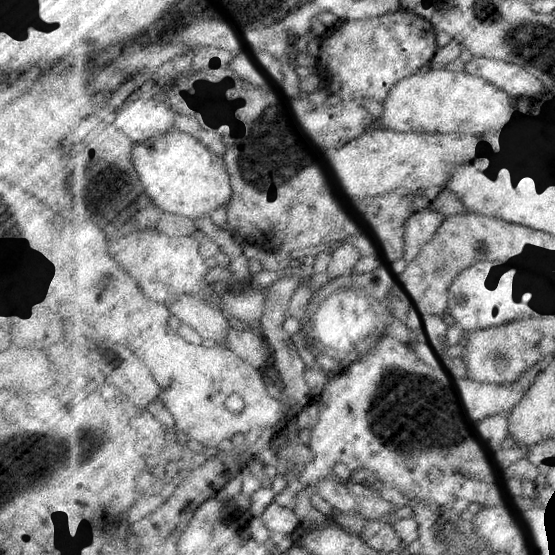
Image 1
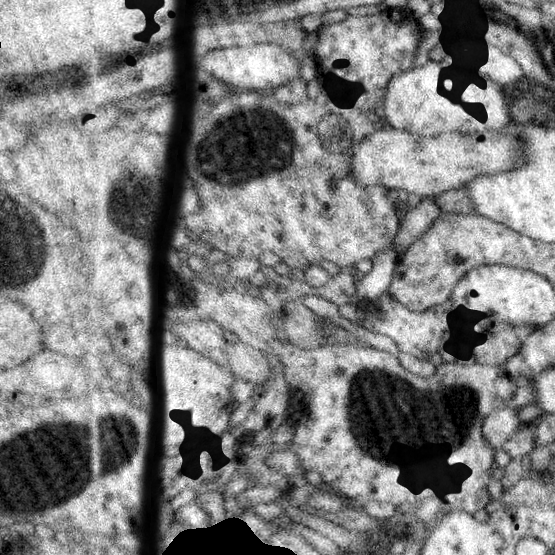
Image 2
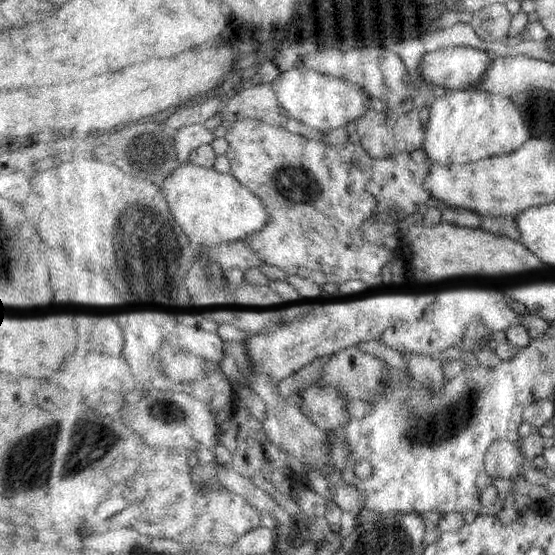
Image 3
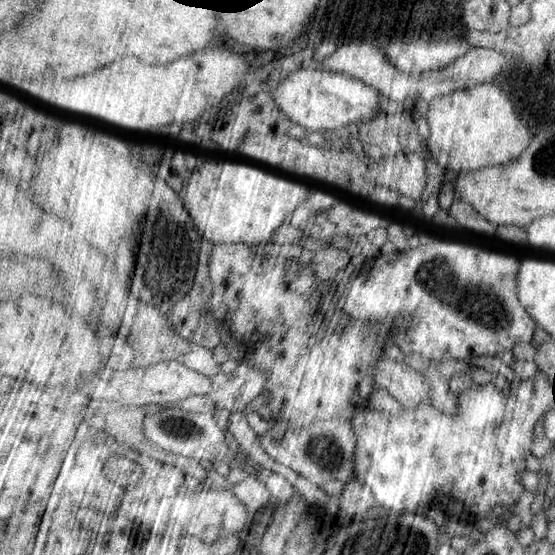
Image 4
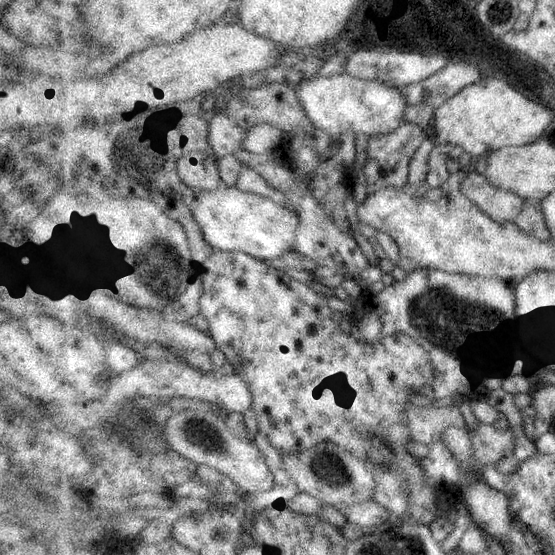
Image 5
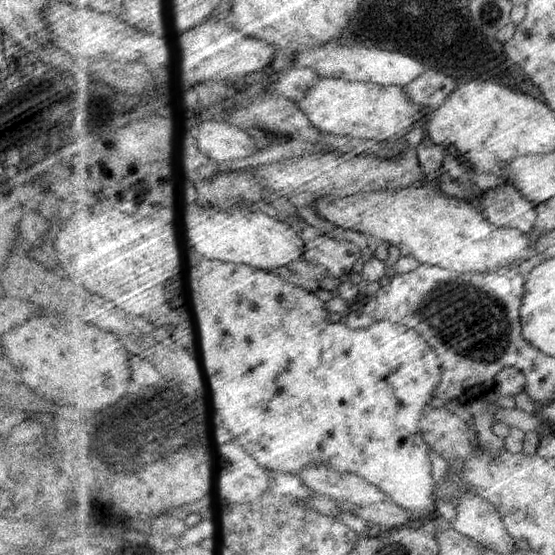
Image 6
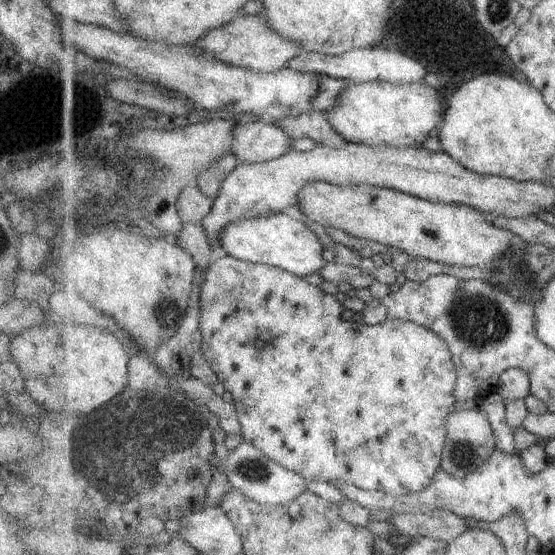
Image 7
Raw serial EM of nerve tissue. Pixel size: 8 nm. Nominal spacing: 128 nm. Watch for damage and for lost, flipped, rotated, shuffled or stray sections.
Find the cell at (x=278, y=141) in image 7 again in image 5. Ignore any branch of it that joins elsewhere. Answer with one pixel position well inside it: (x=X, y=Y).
(x=227, y=136)

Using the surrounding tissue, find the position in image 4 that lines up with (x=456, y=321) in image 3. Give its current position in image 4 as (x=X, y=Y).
(x=460, y=322)

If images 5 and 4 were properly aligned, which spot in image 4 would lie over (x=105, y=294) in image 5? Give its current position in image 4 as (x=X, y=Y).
(x=112, y=288)

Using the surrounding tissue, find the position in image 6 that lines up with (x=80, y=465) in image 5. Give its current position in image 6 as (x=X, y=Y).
(x=97, y=466)

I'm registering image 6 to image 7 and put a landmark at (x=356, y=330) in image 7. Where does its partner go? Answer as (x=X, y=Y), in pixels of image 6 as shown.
(x=349, y=331)

